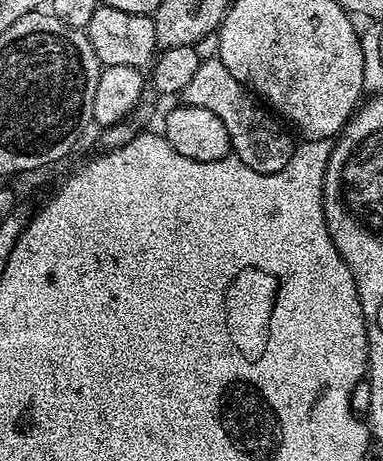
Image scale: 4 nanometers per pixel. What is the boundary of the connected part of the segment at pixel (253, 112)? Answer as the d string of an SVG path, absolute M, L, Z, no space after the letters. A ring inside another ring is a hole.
M217 56L200 61L196 74L190 78L189 84L185 84L181 102L184 106L209 108L213 116L218 116L221 124L225 124L225 132L229 132L234 157L239 158L241 164L249 164L253 172L262 174L281 172L281 168L289 164L296 143L291 142L290 136L278 126L280 123L257 101L256 95L252 94L246 86L241 85L229 73L229 68L221 64Z

